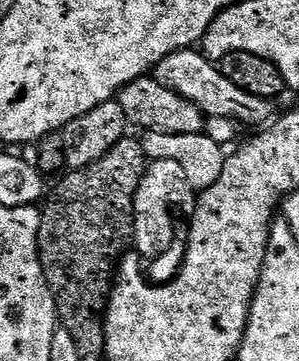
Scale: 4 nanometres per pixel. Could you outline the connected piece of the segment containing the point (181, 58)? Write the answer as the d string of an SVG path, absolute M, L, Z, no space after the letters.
M198 50L174 52L159 62L152 76L170 89L171 93L194 103L200 112L207 117L226 116L228 119L242 124L244 122L265 125L275 115L274 106L276 104L274 100L265 100L240 90L240 86L236 86L232 82L228 82L228 78L224 78L222 69L217 63L207 60L205 55Z

